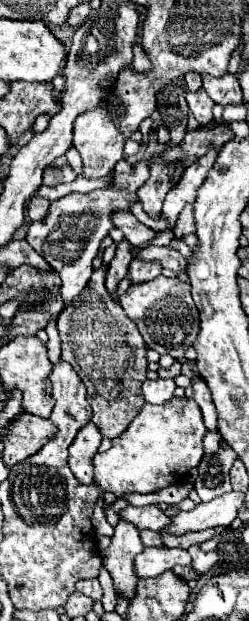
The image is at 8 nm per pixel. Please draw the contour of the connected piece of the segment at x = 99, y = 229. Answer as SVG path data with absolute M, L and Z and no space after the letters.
M141 160L133 168L135 168L133 176L117 174L115 184L109 188L101 188L89 194L71 192L51 202L49 214L41 222L29 224L25 240L39 256L47 260L47 264L53 270L61 274L63 280L61 298L65 300L65 304L69 304L85 288L85 282L89 282L91 278L93 272L91 262L101 248L101 240L113 228L113 224L109 224L109 214L113 214L113 210L131 208L131 204L135 204L137 188L141 186L141 182L145 182L145 174L149 174L149 160Z

